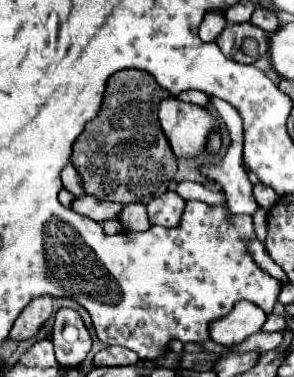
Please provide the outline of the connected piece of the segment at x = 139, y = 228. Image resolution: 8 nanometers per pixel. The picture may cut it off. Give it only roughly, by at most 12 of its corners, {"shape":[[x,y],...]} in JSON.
{"shape":[[124,206],[118,218],[126,230],[144,232],[152,226],[146,206]]}

